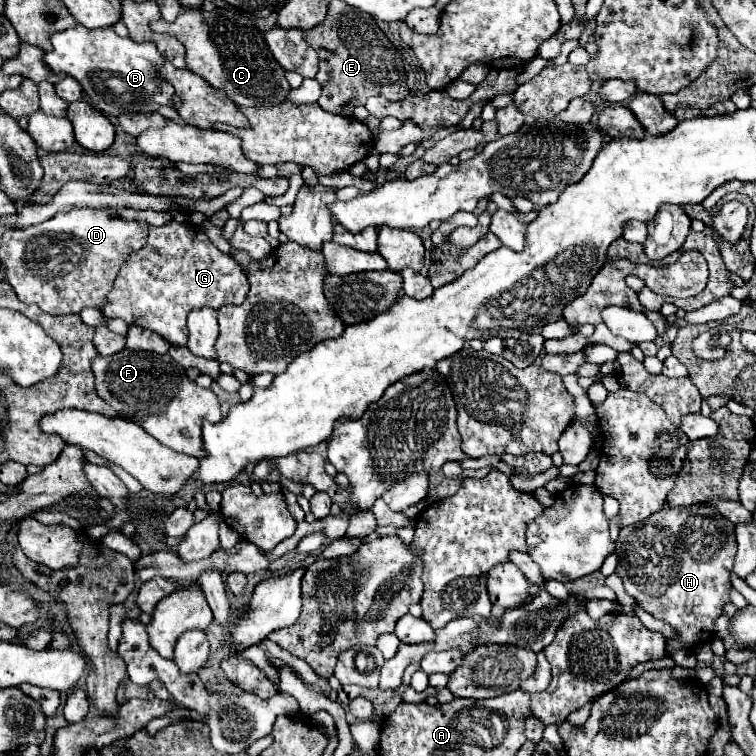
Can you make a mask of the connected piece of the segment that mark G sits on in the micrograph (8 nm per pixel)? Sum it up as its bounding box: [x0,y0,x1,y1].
[102,221,250,345]

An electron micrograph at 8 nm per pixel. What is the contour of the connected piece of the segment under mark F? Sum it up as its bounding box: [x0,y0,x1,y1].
[92,347,222,457]

